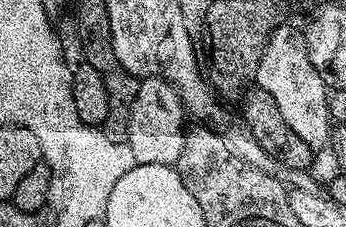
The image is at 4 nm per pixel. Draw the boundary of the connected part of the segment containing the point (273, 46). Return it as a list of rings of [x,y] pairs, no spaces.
[[[281,26],[273,32],[262,54],[255,83],[265,88],[278,102],[278,111],[286,118],[286,126],[302,138],[313,150],[327,145],[330,140],[330,89],[308,57],[308,45],[303,35],[292,28]]]

